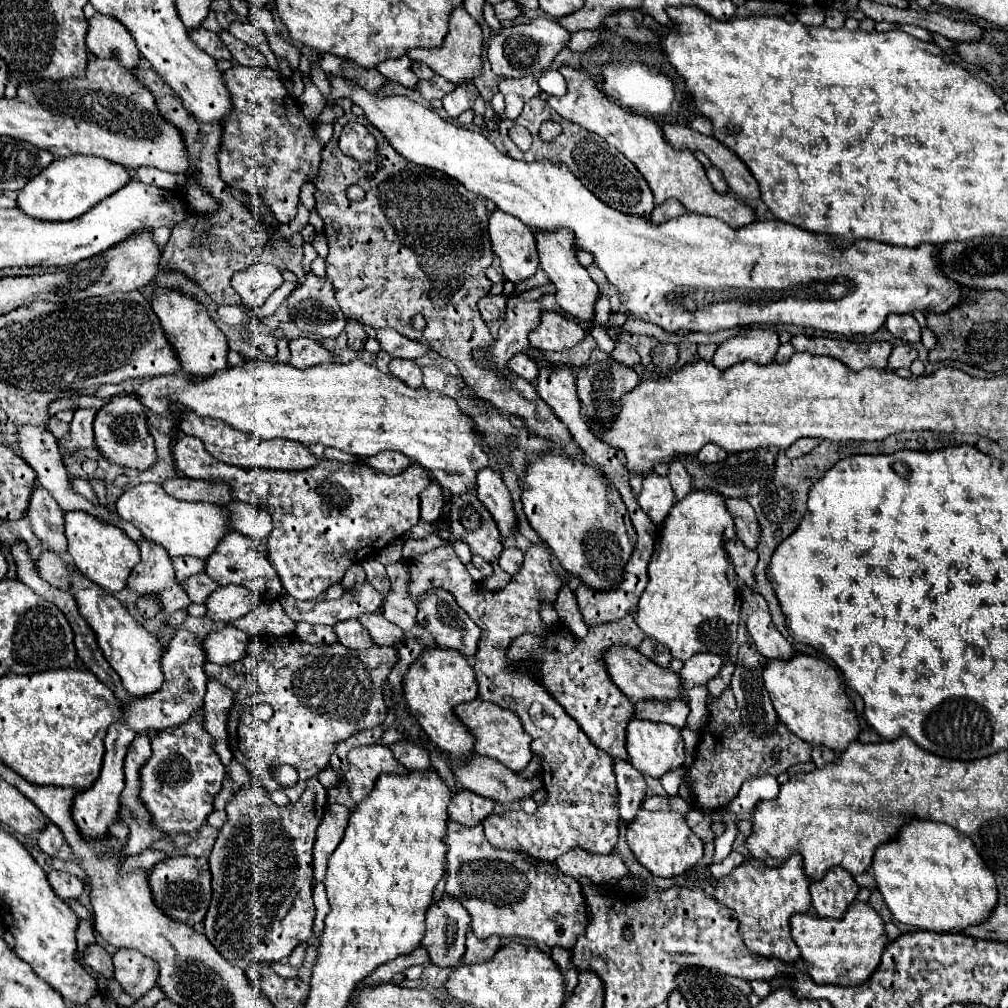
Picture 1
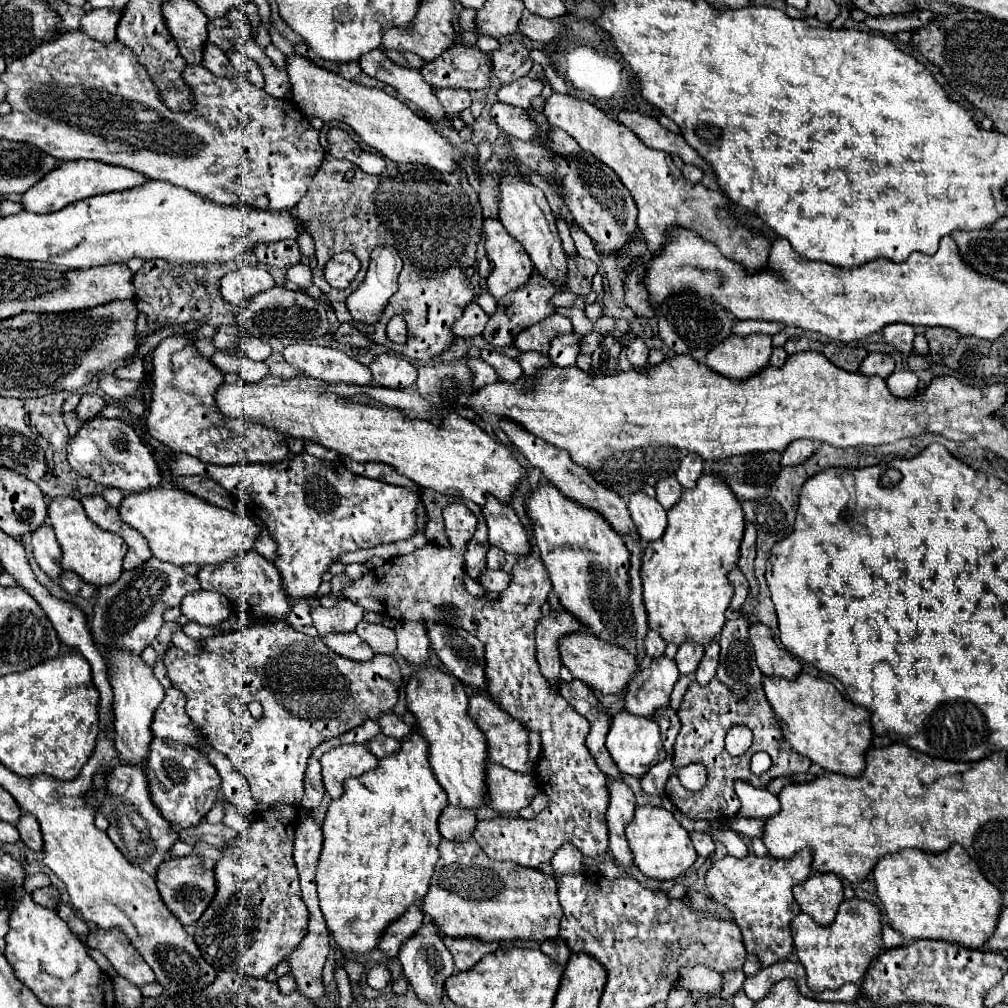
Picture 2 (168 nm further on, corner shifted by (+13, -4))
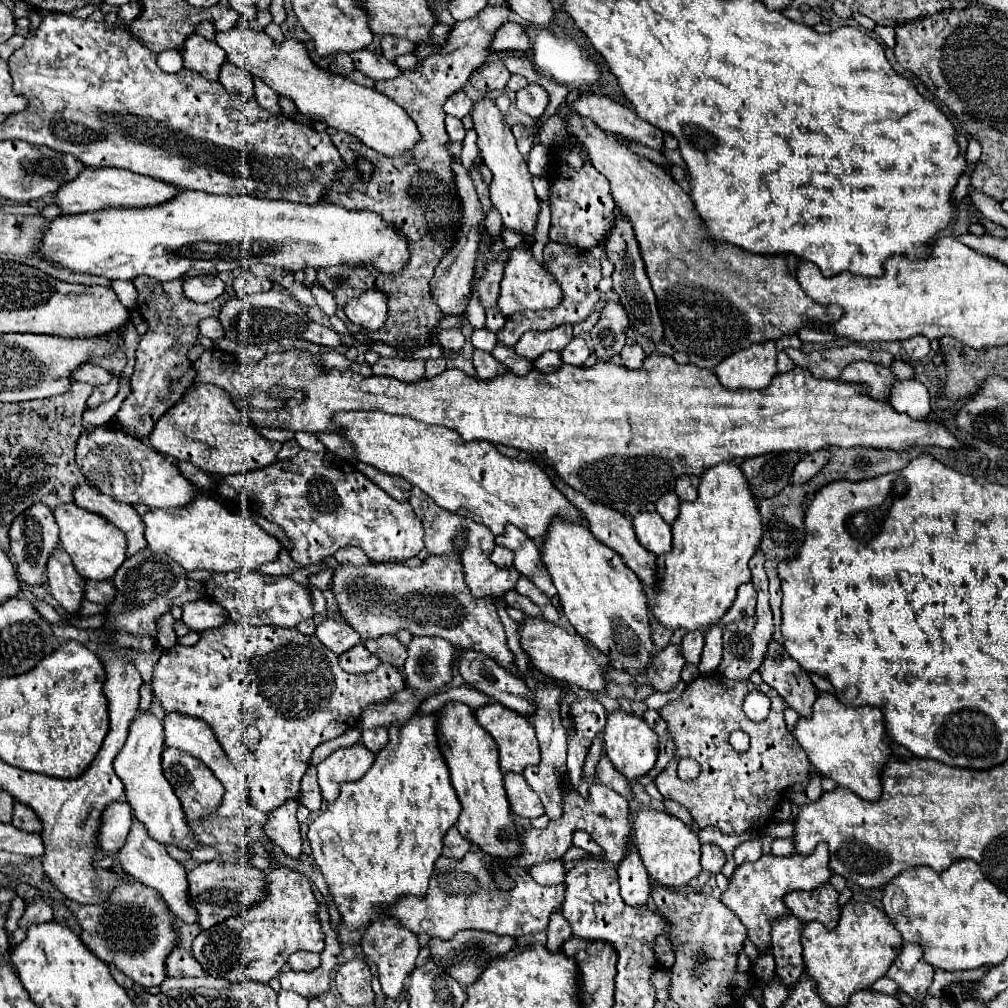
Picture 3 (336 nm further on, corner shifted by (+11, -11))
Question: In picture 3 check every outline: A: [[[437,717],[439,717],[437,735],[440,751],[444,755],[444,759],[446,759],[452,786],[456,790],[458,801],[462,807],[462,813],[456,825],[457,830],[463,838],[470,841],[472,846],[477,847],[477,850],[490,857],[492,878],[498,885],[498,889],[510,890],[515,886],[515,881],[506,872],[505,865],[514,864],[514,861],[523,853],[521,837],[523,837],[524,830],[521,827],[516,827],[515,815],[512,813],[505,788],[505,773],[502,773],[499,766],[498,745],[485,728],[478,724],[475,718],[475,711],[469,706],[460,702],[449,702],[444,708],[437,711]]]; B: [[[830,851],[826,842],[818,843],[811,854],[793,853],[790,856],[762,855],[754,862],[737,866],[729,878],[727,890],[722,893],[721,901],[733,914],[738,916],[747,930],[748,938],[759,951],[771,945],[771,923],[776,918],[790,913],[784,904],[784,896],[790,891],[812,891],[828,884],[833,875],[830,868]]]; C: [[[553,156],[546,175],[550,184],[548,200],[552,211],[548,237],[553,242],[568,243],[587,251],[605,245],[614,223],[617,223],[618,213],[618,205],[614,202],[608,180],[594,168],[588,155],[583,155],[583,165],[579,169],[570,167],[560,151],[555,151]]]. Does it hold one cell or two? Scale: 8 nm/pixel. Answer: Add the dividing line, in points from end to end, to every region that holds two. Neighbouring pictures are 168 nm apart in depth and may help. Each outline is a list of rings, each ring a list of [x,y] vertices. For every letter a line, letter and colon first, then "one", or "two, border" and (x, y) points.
A: one
B: one
C: one

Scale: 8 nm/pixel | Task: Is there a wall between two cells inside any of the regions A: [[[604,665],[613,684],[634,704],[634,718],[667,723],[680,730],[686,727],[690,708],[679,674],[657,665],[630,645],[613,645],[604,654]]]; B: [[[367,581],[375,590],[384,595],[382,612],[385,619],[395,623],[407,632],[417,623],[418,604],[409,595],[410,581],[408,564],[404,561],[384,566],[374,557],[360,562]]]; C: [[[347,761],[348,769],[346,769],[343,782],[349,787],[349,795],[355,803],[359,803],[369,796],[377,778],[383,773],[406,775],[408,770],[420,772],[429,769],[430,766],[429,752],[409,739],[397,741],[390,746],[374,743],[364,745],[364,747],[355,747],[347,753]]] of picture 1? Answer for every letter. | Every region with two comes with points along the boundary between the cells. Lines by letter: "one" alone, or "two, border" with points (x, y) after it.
A: two, border (683, 691), (678, 697), (663, 701), (657, 698), (645, 698), (633, 703)
B: two, border (386, 566), (385, 571), (389, 580), (389, 590), (386, 596)
C: two, border (390, 746), (392, 754), (407, 770)

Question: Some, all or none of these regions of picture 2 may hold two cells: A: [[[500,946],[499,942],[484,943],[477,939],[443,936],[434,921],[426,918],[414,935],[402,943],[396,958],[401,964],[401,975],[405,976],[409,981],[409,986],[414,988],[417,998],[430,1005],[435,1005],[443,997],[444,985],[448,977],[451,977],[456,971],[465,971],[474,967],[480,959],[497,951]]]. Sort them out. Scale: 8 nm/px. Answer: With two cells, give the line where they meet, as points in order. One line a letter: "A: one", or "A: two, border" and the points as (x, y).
A: two, border (444, 936), (443, 941), (451, 955), (456, 970)

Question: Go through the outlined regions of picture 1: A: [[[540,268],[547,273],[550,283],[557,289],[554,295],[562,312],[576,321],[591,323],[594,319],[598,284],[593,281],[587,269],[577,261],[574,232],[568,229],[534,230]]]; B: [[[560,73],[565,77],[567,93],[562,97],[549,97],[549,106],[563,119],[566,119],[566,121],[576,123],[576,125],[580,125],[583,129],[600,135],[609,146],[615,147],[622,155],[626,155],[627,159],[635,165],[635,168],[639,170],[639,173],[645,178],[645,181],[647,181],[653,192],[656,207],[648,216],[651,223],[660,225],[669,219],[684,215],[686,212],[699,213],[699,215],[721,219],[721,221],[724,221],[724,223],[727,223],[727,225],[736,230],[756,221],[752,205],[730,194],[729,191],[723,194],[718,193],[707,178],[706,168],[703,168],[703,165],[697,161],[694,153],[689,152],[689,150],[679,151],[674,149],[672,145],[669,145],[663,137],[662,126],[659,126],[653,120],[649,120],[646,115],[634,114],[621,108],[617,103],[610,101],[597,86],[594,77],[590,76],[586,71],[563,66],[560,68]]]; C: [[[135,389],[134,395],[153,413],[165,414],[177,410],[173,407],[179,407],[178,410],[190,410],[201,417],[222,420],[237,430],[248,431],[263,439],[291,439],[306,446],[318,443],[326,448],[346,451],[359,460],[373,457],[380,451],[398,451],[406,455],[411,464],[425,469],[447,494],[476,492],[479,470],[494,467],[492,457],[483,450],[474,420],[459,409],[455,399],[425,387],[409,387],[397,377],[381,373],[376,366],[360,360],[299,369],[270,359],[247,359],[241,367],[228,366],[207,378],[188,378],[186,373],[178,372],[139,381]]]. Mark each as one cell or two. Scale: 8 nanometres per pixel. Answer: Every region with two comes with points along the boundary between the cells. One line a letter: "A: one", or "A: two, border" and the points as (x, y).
A: one
B: two, border (656, 205), (668, 198), (674, 198), (686, 211)
C: one

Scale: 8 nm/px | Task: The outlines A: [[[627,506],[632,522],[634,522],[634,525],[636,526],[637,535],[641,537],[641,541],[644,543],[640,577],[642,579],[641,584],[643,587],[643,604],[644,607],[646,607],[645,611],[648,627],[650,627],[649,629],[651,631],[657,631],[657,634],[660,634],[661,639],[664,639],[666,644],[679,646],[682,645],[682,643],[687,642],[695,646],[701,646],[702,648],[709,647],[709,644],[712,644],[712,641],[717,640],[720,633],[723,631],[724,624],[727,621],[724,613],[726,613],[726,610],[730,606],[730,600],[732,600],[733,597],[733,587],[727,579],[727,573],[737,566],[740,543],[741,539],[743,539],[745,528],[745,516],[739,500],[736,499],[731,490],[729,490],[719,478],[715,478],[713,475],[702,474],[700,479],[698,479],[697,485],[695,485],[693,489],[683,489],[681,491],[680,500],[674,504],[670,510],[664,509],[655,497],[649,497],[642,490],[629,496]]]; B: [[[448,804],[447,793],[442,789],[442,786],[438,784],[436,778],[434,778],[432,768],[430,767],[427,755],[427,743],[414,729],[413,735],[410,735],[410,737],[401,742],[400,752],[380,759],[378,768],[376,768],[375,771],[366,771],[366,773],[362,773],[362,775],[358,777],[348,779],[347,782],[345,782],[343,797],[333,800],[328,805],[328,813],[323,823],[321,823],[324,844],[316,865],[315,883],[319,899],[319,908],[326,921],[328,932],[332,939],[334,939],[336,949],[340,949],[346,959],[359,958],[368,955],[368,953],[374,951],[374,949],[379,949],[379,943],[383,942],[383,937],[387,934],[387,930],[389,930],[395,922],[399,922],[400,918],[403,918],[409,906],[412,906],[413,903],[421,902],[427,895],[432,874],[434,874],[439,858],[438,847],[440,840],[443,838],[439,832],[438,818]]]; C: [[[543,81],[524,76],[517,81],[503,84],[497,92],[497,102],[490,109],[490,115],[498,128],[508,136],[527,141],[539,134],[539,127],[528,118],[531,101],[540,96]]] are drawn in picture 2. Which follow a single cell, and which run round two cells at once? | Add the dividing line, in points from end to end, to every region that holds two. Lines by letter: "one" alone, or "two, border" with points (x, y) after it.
A: two, border (667, 510), (666, 526), (663, 532), (654, 540), (644, 543)
B: one
C: two, border (497, 102), (518, 106), (526, 110)

